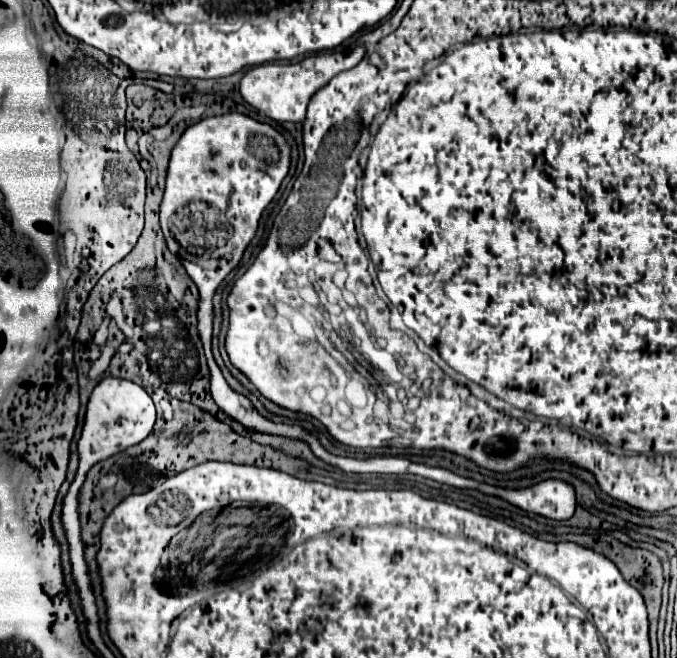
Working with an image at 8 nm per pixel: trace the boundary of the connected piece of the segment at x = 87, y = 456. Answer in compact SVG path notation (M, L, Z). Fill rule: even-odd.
M104 378L92 392L90 402L88 402L88 410L86 410L86 422L84 422L84 430L78 442L78 452L80 452L80 466L78 466L78 474L76 480L72 482L68 496L64 500L64 506L76 506L78 496L80 496L80 488L86 480L88 470L100 462L100 460L108 460L114 454L120 454L122 450L140 444L152 430L156 422L156 408L152 398L148 396L148 392L130 382L130 380L120 380L120 378Z

